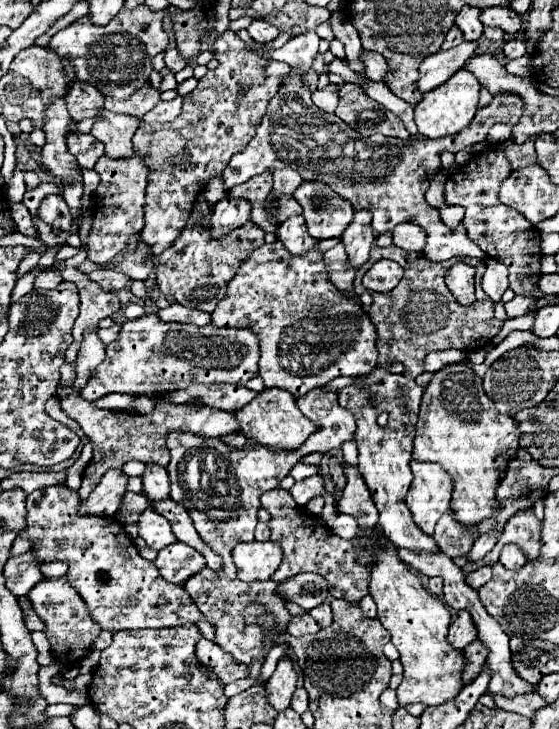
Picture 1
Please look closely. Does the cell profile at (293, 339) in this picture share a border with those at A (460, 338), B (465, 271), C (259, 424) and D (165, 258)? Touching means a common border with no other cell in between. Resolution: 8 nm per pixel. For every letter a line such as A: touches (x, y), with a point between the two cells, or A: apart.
A: touches (376, 336)
B: apart
C: touches (283, 389)
D: touches (234, 275)

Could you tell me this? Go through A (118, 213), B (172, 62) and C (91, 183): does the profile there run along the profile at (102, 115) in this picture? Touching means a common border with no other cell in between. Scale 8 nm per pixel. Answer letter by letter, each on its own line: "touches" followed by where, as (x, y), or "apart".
A: touches (118, 157)
B: apart
C: apart

